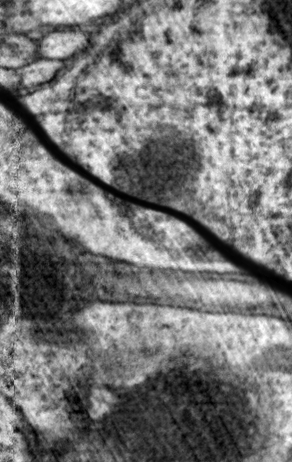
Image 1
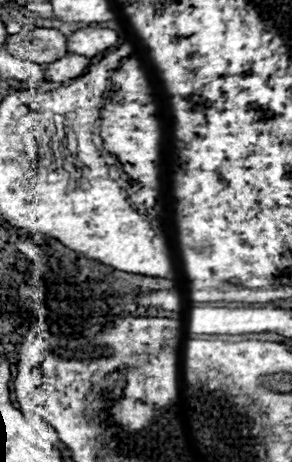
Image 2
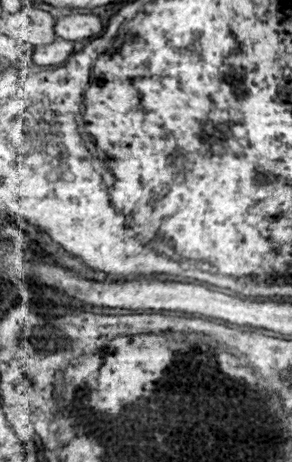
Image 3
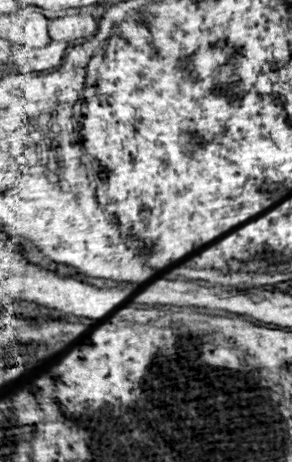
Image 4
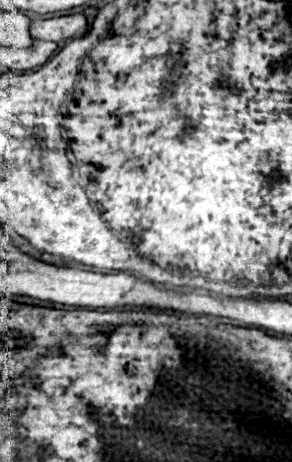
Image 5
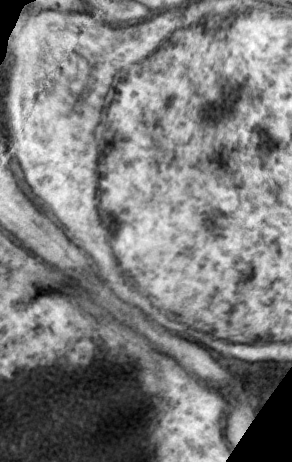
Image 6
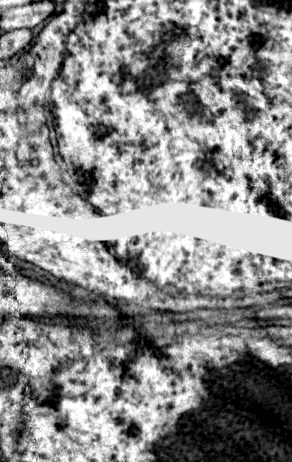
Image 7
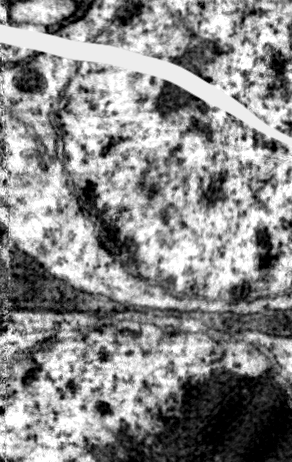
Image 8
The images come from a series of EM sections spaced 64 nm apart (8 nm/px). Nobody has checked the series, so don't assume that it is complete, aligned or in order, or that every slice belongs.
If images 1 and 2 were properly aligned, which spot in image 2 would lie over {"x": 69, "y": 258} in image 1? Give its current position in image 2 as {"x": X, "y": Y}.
{"x": 97, "y": 277}

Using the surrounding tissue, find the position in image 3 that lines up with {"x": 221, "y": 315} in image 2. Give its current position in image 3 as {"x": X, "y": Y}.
{"x": 233, "y": 304}

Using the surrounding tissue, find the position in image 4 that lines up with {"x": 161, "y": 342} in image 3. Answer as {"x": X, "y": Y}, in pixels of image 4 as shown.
{"x": 142, "y": 338}

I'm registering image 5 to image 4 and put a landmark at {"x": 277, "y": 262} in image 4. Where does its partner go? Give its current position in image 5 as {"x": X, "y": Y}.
{"x": 290, "y": 271}

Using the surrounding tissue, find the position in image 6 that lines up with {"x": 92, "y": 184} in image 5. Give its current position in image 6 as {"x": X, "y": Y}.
{"x": 109, "y": 147}

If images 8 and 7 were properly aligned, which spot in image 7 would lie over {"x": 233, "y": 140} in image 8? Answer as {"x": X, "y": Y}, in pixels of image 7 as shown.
{"x": 224, "y": 112}

